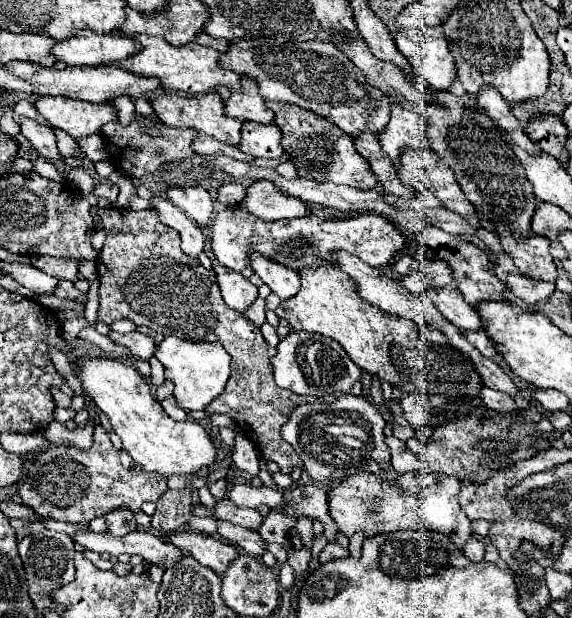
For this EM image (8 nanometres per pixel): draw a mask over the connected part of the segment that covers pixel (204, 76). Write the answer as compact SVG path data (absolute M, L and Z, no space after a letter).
M138 34L134 38L142 44L142 54L136 54L136 58L126 58L126 62L116 62L124 70L132 70L132 72L142 74L142 76L156 76L156 78L160 78L164 88L184 92L186 96L206 94L218 86L226 86L232 92L242 90L242 86L240 86L242 76L238 72L232 72L232 70L218 66L220 52L214 48L206 48L206 46L196 44L196 42L190 42L190 44L176 48L160 36L144 36L144 34Z

